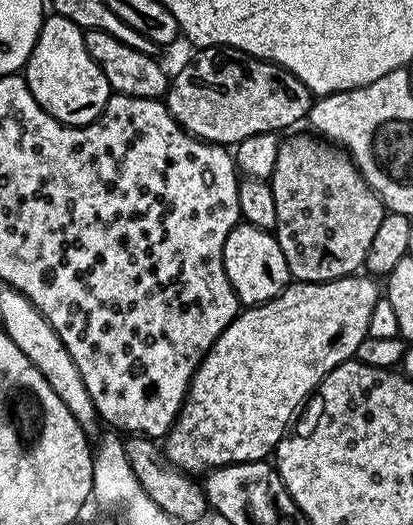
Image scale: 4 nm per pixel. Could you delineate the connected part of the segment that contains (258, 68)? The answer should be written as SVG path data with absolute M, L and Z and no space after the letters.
M201 48L195 54L197 56L169 83L166 103L169 114L190 135L200 140L206 140L210 144L235 146L254 134L280 134L285 130L295 129L292 127L299 120L301 123L313 106L314 97L311 90L293 72L274 62L260 60L240 48Z

